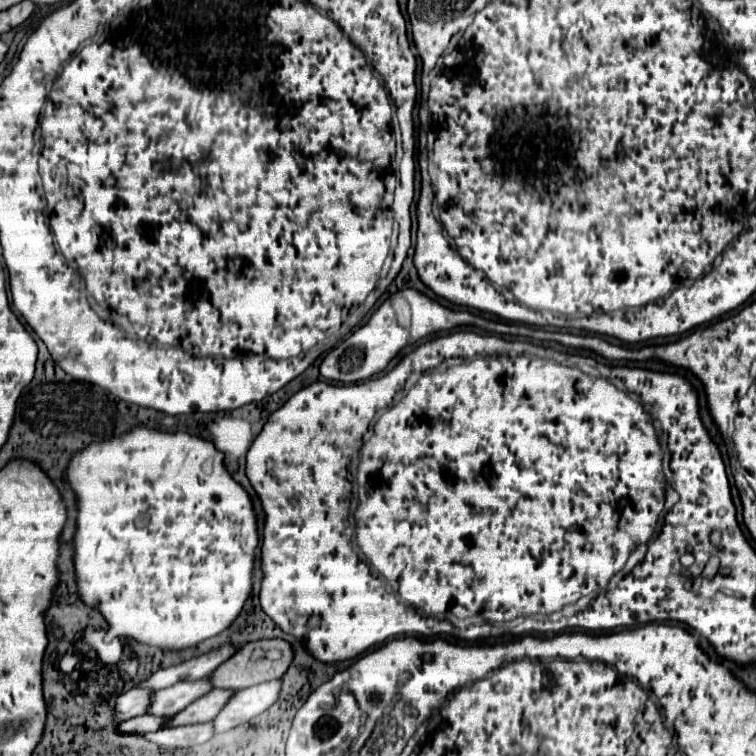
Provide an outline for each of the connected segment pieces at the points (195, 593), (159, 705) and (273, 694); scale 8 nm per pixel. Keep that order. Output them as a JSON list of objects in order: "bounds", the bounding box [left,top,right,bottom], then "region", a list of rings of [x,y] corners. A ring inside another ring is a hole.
[{"bounds":[66,426,260,652],"region":[[[134,426],[134,428],[130,428],[128,432],[124,432],[124,434],[120,434],[120,436],[112,436],[110,440],[90,442],[86,448],[72,452],[70,462],[68,462],[68,466],[66,466],[66,480],[68,480],[68,484],[72,486],[74,494],[76,494],[76,506],[78,506],[78,510],[80,510],[80,512],[76,514],[76,534],[74,534],[74,570],[76,570],[78,596],[80,596],[80,600],[82,600],[86,606],[90,606],[90,608],[98,610],[98,612],[104,616],[104,620],[108,622],[108,634],[110,634],[110,636],[124,636],[124,634],[128,634],[130,638],[134,638],[134,640],[136,640],[136,642],[140,642],[140,644],[154,646],[154,648],[160,648],[160,650],[176,652],[176,650],[194,648],[194,646],[198,646],[200,642],[204,642],[206,638],[218,636],[220,632],[224,632],[226,628],[230,628],[230,626],[232,626],[232,622],[240,616],[240,612],[242,612],[242,608],[244,608],[246,600],[248,600],[248,598],[250,598],[250,594],[252,594],[254,554],[256,554],[256,548],[258,548],[258,542],[260,542],[260,538],[258,538],[258,518],[256,518],[256,510],[254,510],[254,504],[252,504],[250,494],[248,494],[248,492],[246,492],[246,488],[244,488],[240,482],[236,482],[236,480],[232,478],[232,474],[226,470],[226,466],[224,466],[224,454],[222,454],[220,450],[216,450],[216,446],[212,444],[212,440],[204,440],[204,438],[192,436],[192,434],[188,434],[188,432],[162,432],[162,430],[154,430],[154,428]]]},{"bounds":[146,678,212,718],"region":[[[202,678],[198,682],[174,684],[170,688],[158,690],[150,696],[152,700],[150,700],[146,714],[158,716],[158,718],[172,718],[176,712],[184,710],[190,702],[194,702],[200,694],[204,696],[210,690],[212,690],[212,686],[210,686],[208,678]]]},{"bounds":[212,680,280,734],"region":[[[280,680],[236,690],[230,696],[230,700],[224,704],[224,708],[218,712],[218,716],[212,720],[214,734],[226,732],[242,722],[248,722],[250,718],[258,716],[260,712],[268,710],[276,702],[278,690],[280,690]]]}]

